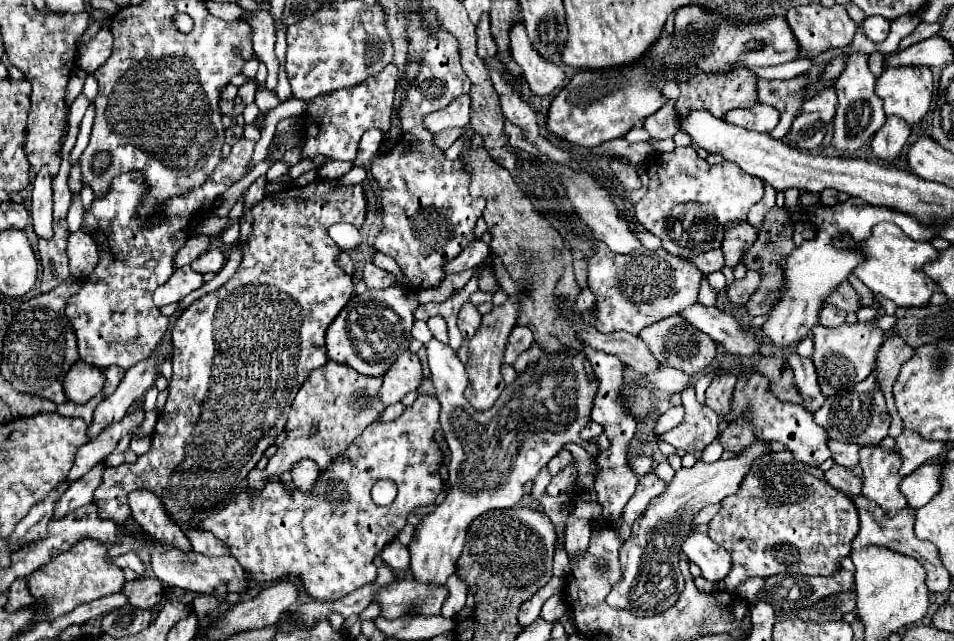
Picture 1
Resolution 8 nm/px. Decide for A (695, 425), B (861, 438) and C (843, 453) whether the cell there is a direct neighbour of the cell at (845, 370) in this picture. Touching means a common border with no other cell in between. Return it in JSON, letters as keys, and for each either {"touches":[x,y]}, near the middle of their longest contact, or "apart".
{"A":"apart","B":{"touches":[850,388]},"C":"apart"}

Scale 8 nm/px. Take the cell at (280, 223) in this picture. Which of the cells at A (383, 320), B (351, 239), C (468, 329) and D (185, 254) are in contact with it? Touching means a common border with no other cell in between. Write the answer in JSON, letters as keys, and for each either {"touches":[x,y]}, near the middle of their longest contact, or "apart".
{"A":{"touches":[331,323]},"B":{"touches":[339,223]},"C":"apart","D":"apart"}

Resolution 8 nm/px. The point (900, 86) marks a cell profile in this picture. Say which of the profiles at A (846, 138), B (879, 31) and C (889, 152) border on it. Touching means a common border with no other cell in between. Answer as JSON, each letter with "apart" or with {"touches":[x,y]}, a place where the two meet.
{"A":{"touches":[879,98]},"B":"apart","C":{"touches":[900,118]}}

